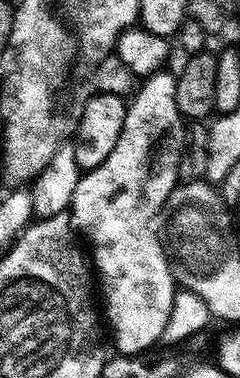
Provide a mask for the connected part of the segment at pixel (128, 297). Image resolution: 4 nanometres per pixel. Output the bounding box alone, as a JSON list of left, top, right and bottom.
[70,72,186,355]

